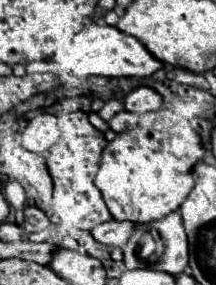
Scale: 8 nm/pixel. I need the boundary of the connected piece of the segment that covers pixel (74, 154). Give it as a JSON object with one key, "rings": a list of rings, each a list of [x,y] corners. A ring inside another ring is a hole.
{"rings":[[[84,111],[60,115],[58,129],[60,129],[58,143],[44,153],[48,171],[54,181],[50,220],[56,226],[64,248],[96,258],[94,241],[98,241],[92,237],[92,229],[104,221],[113,219],[98,187],[94,185],[94,177],[102,163],[103,150],[110,142],[104,139],[102,131],[92,127]]]}

